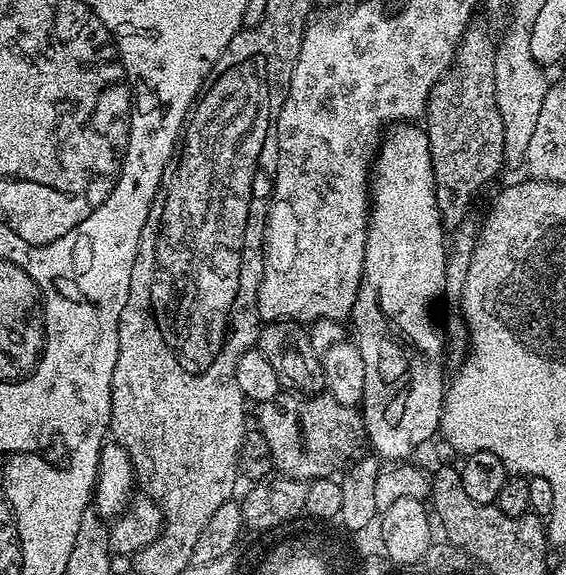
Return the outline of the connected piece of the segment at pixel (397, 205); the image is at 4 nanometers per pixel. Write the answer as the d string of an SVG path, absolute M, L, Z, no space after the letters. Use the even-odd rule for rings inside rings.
M395 123L386 130L385 136L382 138L381 144L378 146L377 152L373 157L373 172L369 177L369 216L367 218L367 238L365 239L365 263L363 264L363 278L359 284L359 294L355 300L355 306L351 309L351 315L349 318L350 324L353 326L353 340L356 345L359 346L361 351L361 359L365 363L365 391L363 392L363 400L361 402L361 412L363 415L363 428L365 430L366 440L369 445L372 445L374 452L378 454L380 458L386 459L386 457L403 457L399 459L407 459L411 452L414 451L418 445L423 445L431 436L440 432L439 420L443 414L443 398L445 396L445 377L443 381L443 359L445 360L444 342L445 337L441 332L440 326L435 326L435 321L431 318L431 304L436 300L440 300L443 292L443 284L445 283L445 263L447 262L447 250L448 246L445 244L445 233L443 237L443 228L445 228L445 222L442 217L439 216L439 208L437 207L437 199L435 198L435 184L433 183L433 167L431 166L431 156L429 155L429 139L426 132L422 128L418 129L418 124L415 123Z

